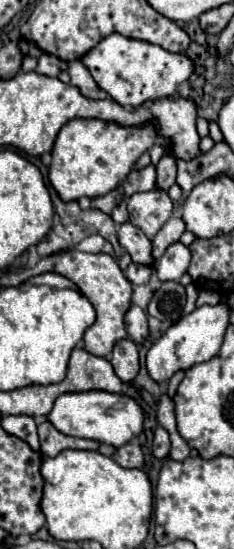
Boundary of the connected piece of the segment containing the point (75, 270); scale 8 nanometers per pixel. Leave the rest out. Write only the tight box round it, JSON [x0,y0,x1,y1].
[32,249,132,357]

